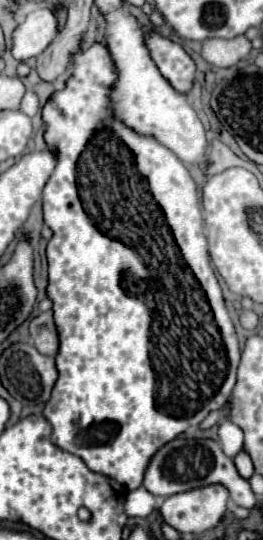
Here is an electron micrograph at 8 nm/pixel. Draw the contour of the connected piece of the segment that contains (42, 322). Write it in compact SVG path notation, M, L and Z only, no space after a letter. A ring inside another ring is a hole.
M41 312L39 316L31 318L29 322L29 334L35 342L35 348L41 354L55 356L57 352L57 332L53 324L53 314L51 312Z

